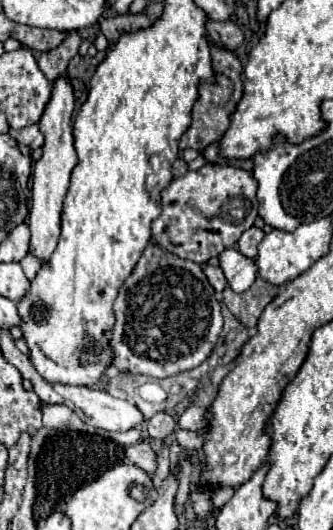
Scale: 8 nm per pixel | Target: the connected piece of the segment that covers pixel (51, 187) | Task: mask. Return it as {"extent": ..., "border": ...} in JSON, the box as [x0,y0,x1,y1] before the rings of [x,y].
{"extent":[28,77,78,265],"border":[[[60,77],[54,81],[52,97],[44,109],[44,115],[40,119],[40,131],[44,133],[44,153],[34,163],[34,175],[32,175],[32,209],[28,217],[28,225],[32,231],[30,239],[30,253],[44,265],[52,251],[56,249],[58,237],[60,237],[60,213],[62,213],[62,201],[68,191],[70,173],[78,163],[76,151],[74,151],[74,139],[72,139],[72,111],[74,111],[74,95],[72,85],[66,77]]]}

